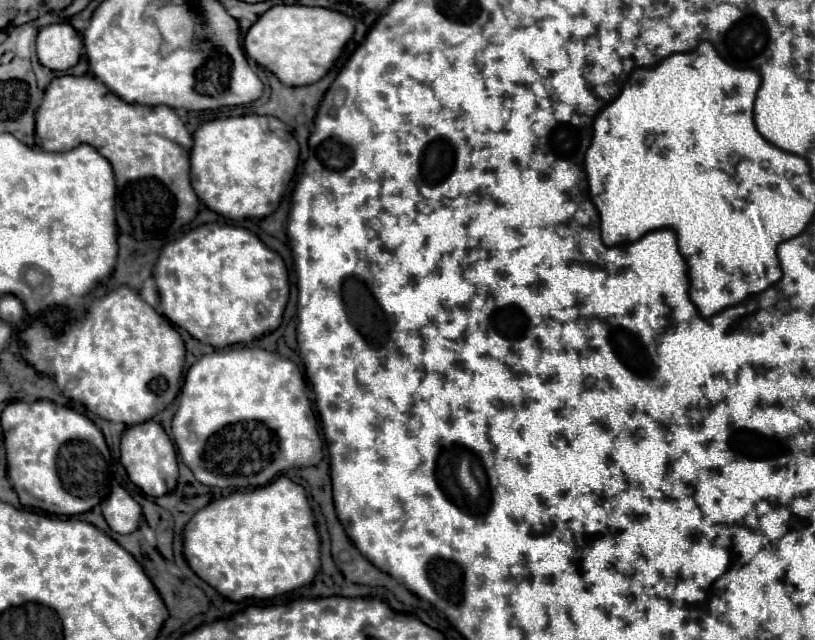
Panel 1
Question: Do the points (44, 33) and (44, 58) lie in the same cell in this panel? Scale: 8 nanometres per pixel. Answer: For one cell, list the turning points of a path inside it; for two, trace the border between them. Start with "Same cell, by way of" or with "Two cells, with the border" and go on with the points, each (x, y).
Same cell, by way of (43, 46)

